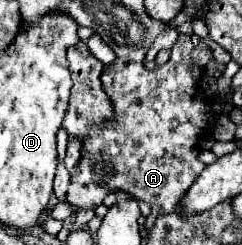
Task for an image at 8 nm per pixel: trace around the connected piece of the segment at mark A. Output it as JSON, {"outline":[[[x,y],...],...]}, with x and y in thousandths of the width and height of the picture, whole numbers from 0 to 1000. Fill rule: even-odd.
{"outline":[[[748,135],[707,200],[707,241],[682,265],[649,273],[640,290],[607,290],[583,257],[574,265],[550,249],[508,257],[492,241],[475,241],[475,257],[426,282],[417,339],[475,420],[475,494],[459,502],[450,527],[442,518],[384,527],[376,559],[343,576],[326,706],[293,722],[277,829],[335,853],[376,853],[417,837],[450,780],[508,771],[533,796],[566,804],[574,820],[624,837],[624,878],[599,902],[599,927],[616,935],[624,918],[640,918],[657,878],[690,878],[731,853],[740,812],[764,796],[764,780],[789,763],[789,747],[822,722],[822,706],[847,682],[814,649],[814,624],[822,559],[855,535],[864,510],[864,420],[831,363],[839,282],[789,249],[789,208],[798,208],[789,159]]]}

